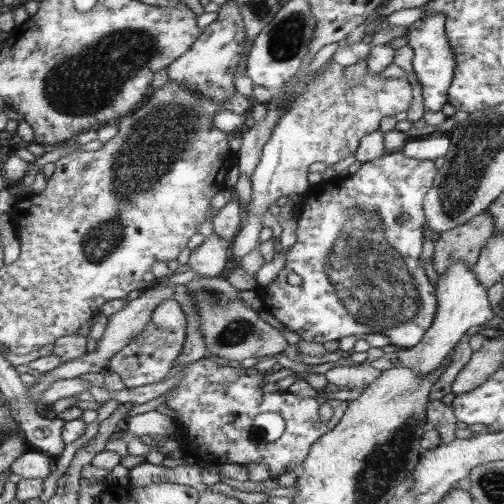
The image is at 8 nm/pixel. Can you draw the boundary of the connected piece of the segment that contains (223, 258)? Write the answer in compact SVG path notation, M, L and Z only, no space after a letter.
M212 233L196 249L191 250L187 264L190 271L203 277L220 277L226 268L231 240Z

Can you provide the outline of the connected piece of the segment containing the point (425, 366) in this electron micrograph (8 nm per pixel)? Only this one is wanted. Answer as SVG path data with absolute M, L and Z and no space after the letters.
M454 262L447 270L439 275L434 295L436 295L436 314L432 326L426 330L426 334L416 346L412 348L384 353L384 355L371 362L378 370L389 368L408 367L420 375L431 374L432 371L443 366L448 354L453 352L455 346L462 340L472 326L480 326L494 318L492 306L488 301L487 290L480 285L478 277L472 271L471 266L463 262Z

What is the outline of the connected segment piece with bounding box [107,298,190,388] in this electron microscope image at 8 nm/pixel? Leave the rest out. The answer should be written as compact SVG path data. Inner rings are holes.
M162 299L153 310L146 328L138 332L136 338L128 340L128 344L112 356L110 367L107 370L119 374L126 388L162 381L170 369L176 366L180 354L183 354L189 327L190 323L183 311L183 305L176 299Z

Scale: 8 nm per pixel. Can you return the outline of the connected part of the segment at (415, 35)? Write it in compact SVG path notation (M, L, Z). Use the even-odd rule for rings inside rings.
M430 14L414 22L407 32L407 46L413 49L412 58L413 72L420 81L424 98L425 111L440 112L447 99L447 92L454 78L454 54L445 36L444 14Z

